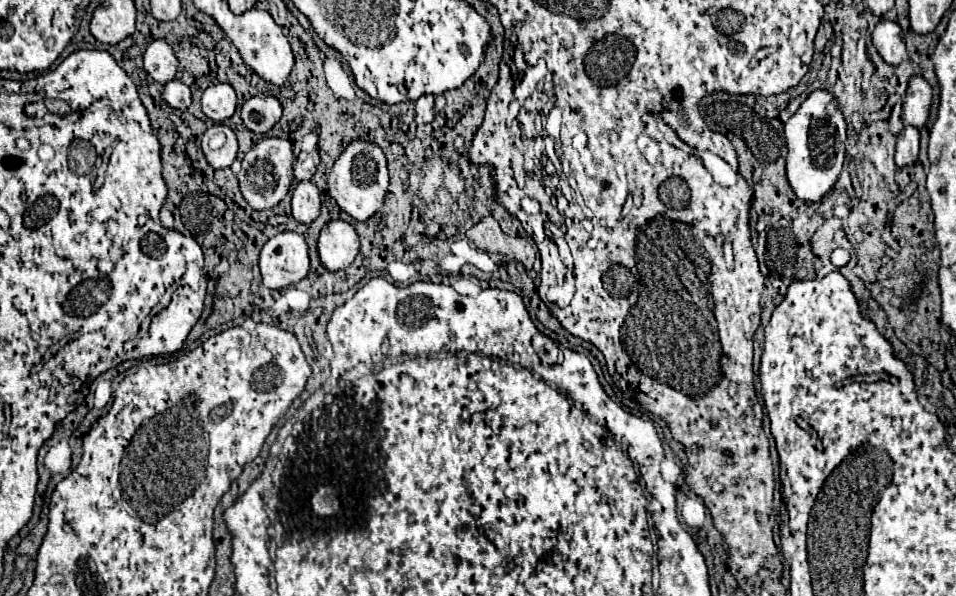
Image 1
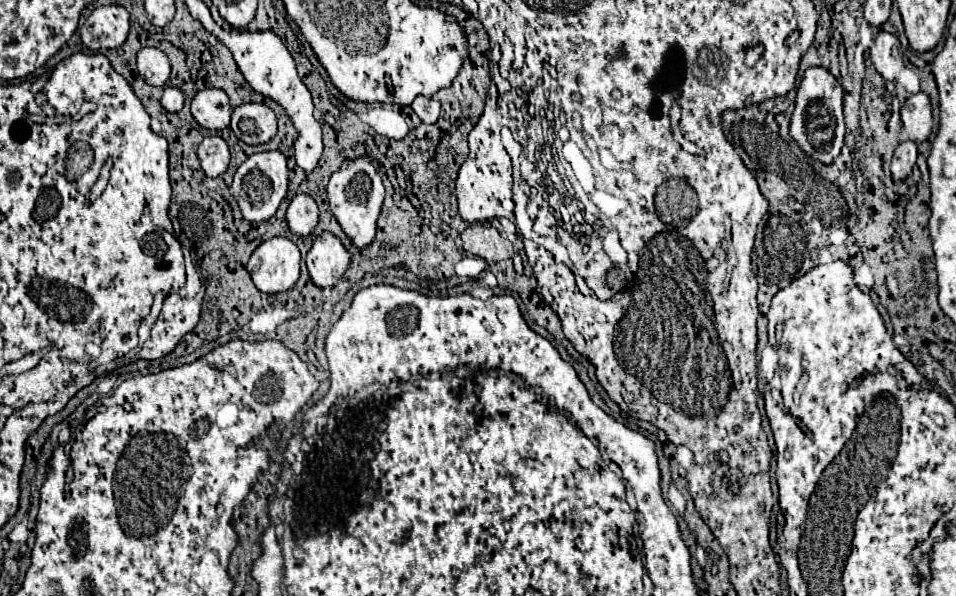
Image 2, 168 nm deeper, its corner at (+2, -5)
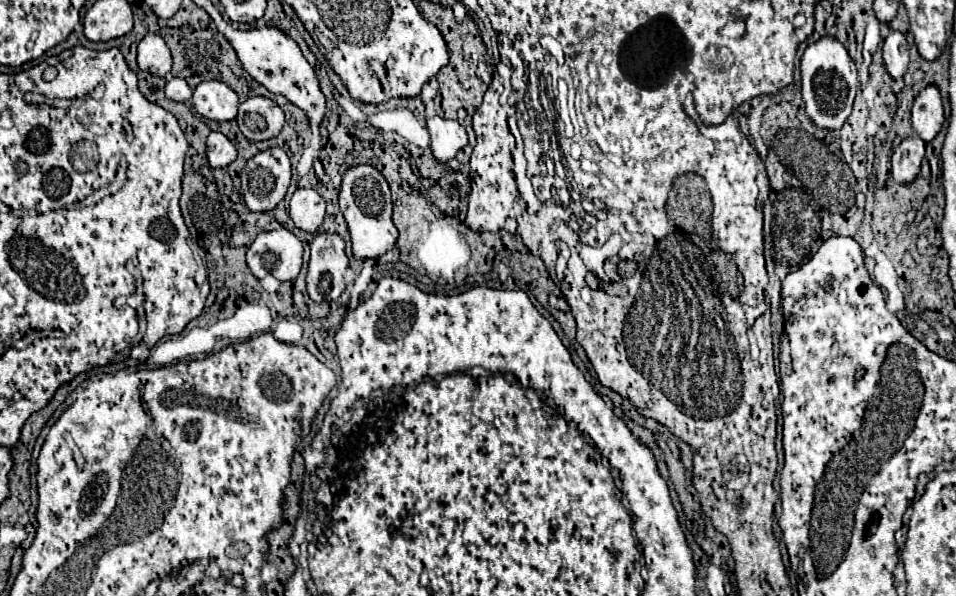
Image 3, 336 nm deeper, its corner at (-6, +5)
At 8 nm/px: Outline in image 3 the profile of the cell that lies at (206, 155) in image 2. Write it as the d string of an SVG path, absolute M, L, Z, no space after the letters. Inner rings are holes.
M212 131L208 135L208 161L210 161L210 167L228 167L234 159L236 159L236 147L234 143L218 133L218 131Z

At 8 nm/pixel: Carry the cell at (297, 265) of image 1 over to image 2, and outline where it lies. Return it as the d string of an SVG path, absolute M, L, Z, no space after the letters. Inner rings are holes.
M274 237L252 253L246 269L262 293L288 291L300 277L300 251L290 239Z

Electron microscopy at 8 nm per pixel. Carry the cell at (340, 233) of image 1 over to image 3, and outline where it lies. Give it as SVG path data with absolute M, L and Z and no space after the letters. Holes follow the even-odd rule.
M318 233L310 243L312 255L308 265L308 295L314 301L338 299L346 287L348 257L342 235Z

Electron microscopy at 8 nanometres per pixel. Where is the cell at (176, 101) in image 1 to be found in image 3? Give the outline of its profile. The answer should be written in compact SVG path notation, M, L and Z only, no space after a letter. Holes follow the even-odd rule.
M172 77L168 83L166 83L166 97L172 99L172 101L188 101L192 97L192 89L188 87L188 83L184 79L178 79L178 77Z

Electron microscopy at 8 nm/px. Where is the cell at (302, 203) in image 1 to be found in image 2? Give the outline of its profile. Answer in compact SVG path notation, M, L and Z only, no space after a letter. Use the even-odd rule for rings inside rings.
M298 193L292 197L288 211L286 211L286 221L288 221L288 229L294 235L306 237L314 231L314 227L318 225L318 205L310 195Z

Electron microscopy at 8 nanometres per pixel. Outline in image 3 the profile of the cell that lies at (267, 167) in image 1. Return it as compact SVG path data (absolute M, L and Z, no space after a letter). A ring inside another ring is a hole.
M280 147L260 151L246 161L240 179L246 207L256 213L272 211L288 191L292 179L290 159Z

